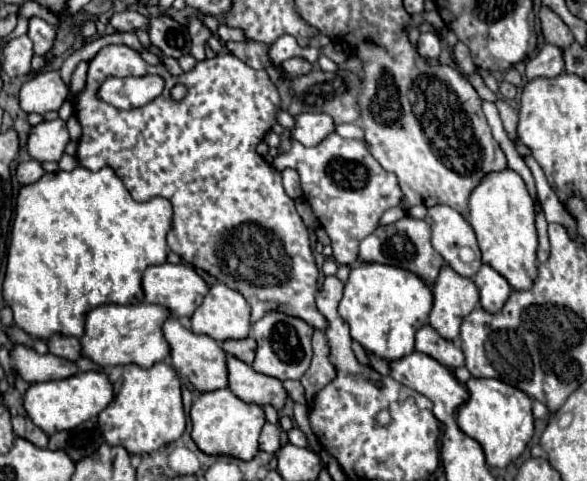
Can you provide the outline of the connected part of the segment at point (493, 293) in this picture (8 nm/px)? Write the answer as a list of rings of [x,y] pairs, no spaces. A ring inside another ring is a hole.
[[[487,264],[481,266],[481,270],[473,278],[473,282],[479,288],[481,308],[487,310],[489,314],[497,314],[505,306],[505,302],[507,302],[507,298],[511,294],[509,282]]]

